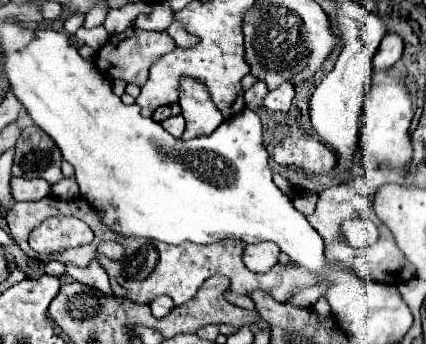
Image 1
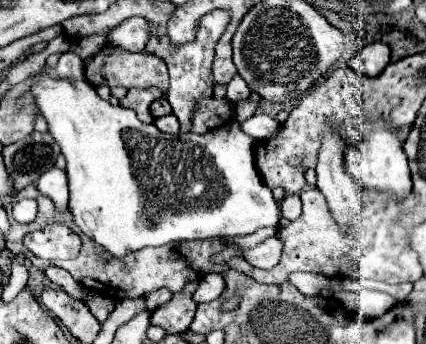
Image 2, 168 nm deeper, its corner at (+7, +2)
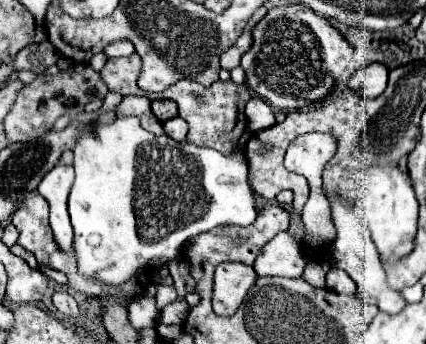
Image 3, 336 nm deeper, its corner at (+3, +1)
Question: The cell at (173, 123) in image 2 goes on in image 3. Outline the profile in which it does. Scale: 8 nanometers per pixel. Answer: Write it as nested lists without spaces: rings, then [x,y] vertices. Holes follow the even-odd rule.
[[[176,116],[176,118],[170,118],[168,122],[164,122],[164,132],[166,132],[166,136],[174,138],[176,142],[180,142],[180,140],[186,138],[188,124],[180,116]]]

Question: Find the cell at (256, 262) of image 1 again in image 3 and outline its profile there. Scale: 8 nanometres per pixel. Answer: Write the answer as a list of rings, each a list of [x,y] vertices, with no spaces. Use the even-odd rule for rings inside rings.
[[[288,232],[276,234],[258,254],[254,270],[260,276],[300,278],[306,266],[306,250]]]

